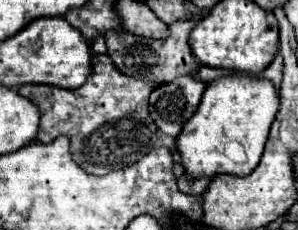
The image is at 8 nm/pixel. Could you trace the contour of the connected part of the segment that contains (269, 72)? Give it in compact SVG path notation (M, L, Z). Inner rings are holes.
M276 55L276 57L274 57L274 61L272 61L272 65L270 65L270 67L266 67L258 77L272 81L272 83L274 83L274 87L276 87L276 91L278 91L280 81L282 81L282 55Z

